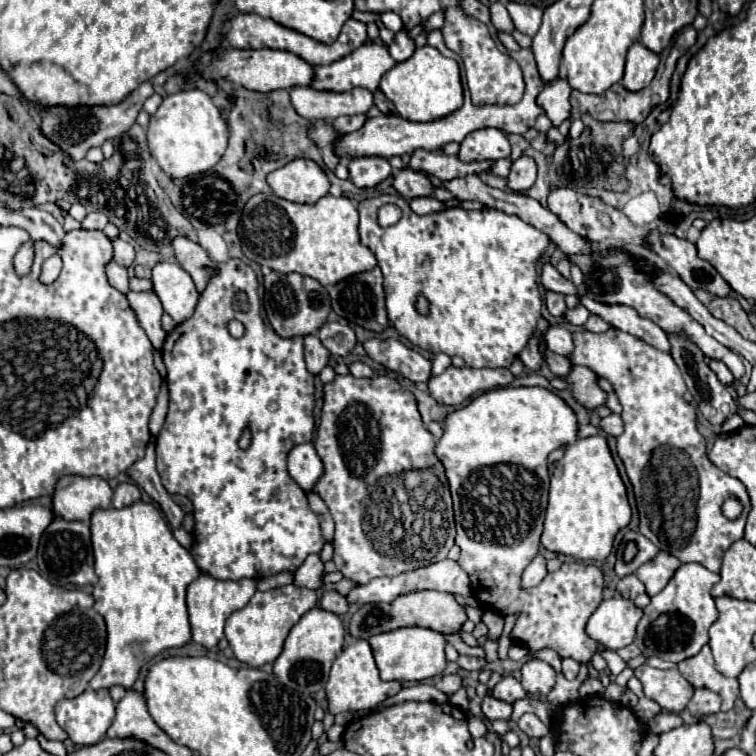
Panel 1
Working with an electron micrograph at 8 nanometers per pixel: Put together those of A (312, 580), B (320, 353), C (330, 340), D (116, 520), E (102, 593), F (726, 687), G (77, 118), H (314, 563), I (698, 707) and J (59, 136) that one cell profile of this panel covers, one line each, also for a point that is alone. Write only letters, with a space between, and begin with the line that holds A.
A H
B
C
D E
F
G J
I

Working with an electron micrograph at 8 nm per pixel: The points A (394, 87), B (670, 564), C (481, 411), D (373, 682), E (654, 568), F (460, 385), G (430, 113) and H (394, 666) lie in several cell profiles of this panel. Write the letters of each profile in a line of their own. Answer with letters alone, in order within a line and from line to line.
A G
B E
C
D
F
H

